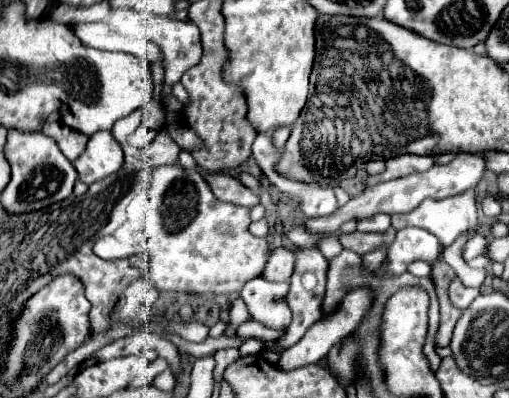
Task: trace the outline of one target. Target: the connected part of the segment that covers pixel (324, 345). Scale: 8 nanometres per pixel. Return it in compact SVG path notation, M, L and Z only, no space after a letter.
M355 289L353 293L349 293L349 297L345 297L345 301L341 303L341 309L339 309L333 317L327 317L327 319L323 319L323 321L317 321L317 323L305 333L305 337L303 337L297 345L293 345L293 347L289 347L289 349L285 349L285 351L281 353L281 357L279 357L279 361L277 361L275 365L277 365L279 369L295 369L295 367L319 363L321 359L325 359L327 351L329 351L339 339L343 339L347 333L351 333L351 331L355 329L355 325L357 325L359 319L363 317L363 313L369 309L371 301L373 301L373 295L371 295L367 289Z

